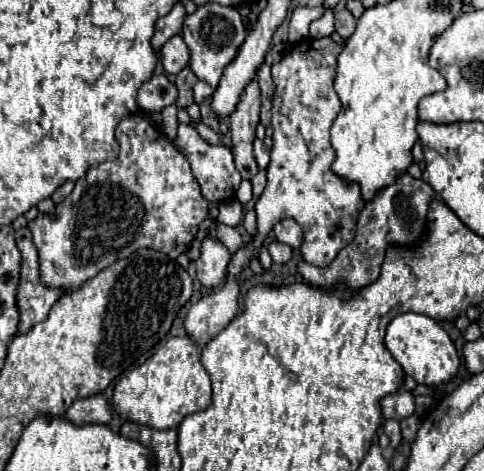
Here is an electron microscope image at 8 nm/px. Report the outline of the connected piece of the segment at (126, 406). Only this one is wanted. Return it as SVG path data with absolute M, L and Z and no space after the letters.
M187 335L171 337L143 365L117 381L110 403L117 407L125 421L137 421L139 425L149 425L153 429L179 427L187 415L211 405L211 381L201 365L199 347Z

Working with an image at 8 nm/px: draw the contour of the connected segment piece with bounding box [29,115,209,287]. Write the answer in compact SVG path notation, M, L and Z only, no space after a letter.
M127 115L119 121L115 129L115 139L119 143L119 153L113 161L103 161L91 167L87 175L75 183L69 199L57 205L53 219L41 213L35 221L29 223L33 243L39 251L41 279L49 287L63 287L65 277L93 277L101 269L115 263L119 257L127 257L143 247L167 253L171 259L177 259L189 249L189 243L195 239L199 225L207 217L209 207L207 201L201 197L201 189L191 173L189 161L159 129L155 129L147 119L139 115Z

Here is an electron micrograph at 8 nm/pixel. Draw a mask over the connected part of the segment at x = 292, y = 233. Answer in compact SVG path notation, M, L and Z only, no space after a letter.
M281 219L273 227L273 233L275 233L277 241L281 241L293 249L299 249L303 243L303 229L299 227L299 223L295 219Z

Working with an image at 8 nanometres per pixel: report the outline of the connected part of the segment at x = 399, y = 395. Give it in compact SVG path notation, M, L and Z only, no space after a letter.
M399 389L399 391L383 397L379 401L379 405L381 405L385 419L391 419L391 417L393 419L405 419L405 417L413 415L413 411L415 411L415 399L405 389Z

